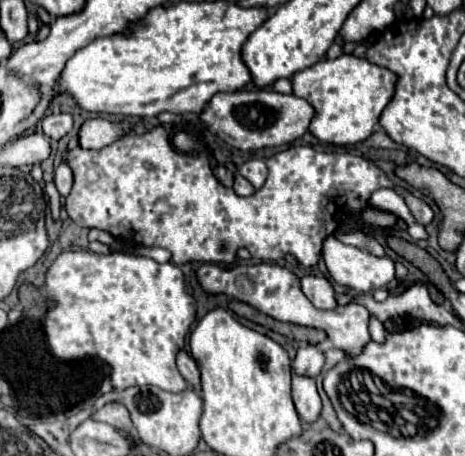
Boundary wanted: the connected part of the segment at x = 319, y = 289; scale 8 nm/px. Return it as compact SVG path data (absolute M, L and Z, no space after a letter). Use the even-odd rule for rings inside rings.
M322 275L302 277L302 291L318 309L334 309L338 305L332 283Z

